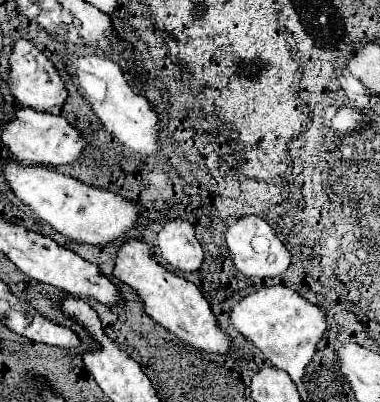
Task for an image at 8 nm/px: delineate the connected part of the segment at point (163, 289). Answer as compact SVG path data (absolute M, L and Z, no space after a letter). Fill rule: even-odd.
M128 239L116 251L112 261L114 261L112 277L130 285L136 291L136 295L140 297L140 301L144 305L144 313L150 315L156 323L160 323L162 327L172 331L176 337L180 337L184 343L188 343L200 351L220 353L220 355L230 351L230 337L224 335L224 331L218 327L216 317L214 317L208 301L204 299L204 295L198 291L198 287L194 283L174 275L166 267L162 267L152 257L152 249L144 241Z

